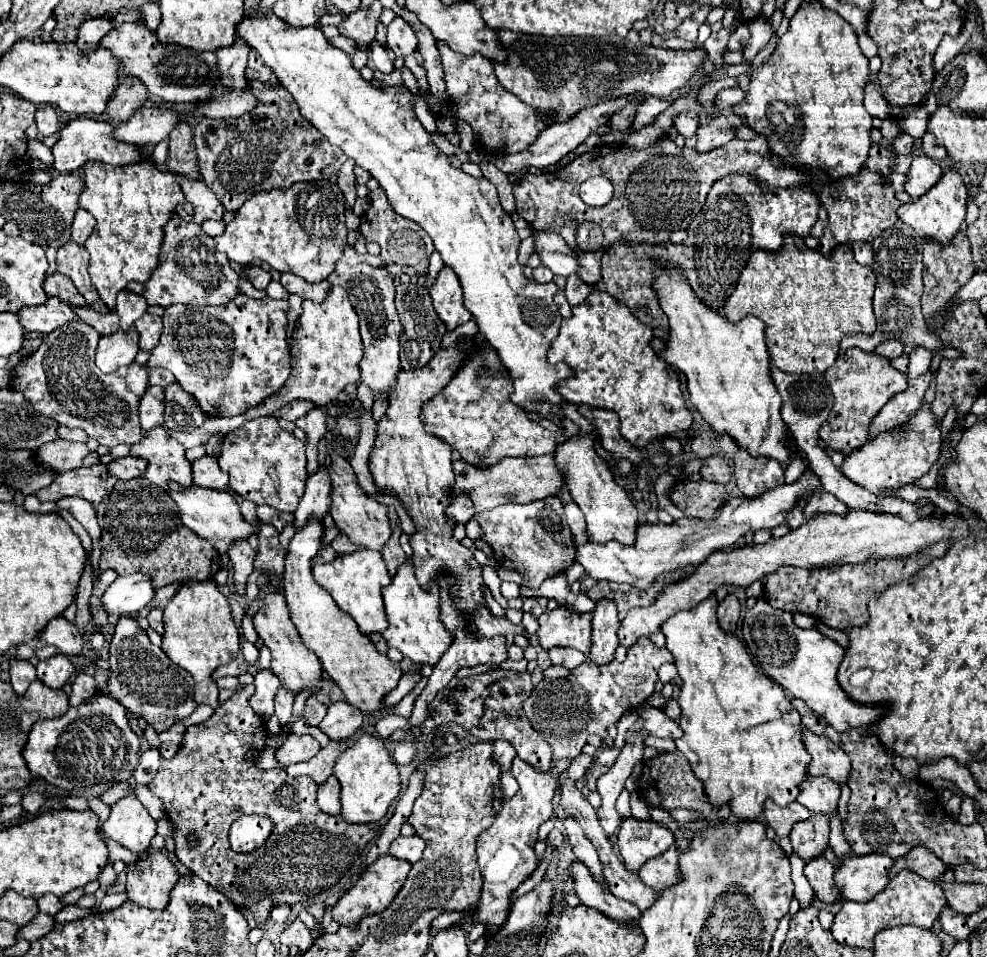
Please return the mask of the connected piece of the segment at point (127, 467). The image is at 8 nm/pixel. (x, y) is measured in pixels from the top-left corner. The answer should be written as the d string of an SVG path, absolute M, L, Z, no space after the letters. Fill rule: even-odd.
M126 456L126 458L118 458L118 460L112 460L108 464L108 470L112 476L120 478L120 480L134 480L134 478L140 478L146 470L146 460L142 458L134 458L134 456Z

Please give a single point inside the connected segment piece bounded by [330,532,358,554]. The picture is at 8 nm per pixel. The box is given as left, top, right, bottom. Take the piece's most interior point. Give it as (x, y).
(340, 543)

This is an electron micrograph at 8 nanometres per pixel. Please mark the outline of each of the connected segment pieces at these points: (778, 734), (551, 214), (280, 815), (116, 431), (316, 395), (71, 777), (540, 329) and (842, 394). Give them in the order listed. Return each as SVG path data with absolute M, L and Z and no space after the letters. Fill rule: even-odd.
M712 596L710 600L706 600L706 604L698 604L698 608L694 608L694 612L678 612L676 616L672 616L670 620L666 620L666 624L662 624L662 632L666 636L666 648L672 652L674 660L676 660L676 668L678 668L678 676L682 678L682 690L680 690L680 696L678 696L678 704L682 708L682 716L680 716L680 728L684 730L684 736L680 740L676 740L676 748L684 754L684 758L690 762L690 768L694 772L694 776L698 780L704 782L704 794L708 796L708 802L714 806L714 808L720 808L724 804L730 806L732 814L738 818L738 820L758 820L760 814L764 812L764 802L770 798L774 800L778 806L788 806L790 802L796 800L796 796L800 794L800 784L804 780L808 780L808 764L810 764L810 754L806 752L804 748L804 742L802 742L802 732L804 732L804 726L800 722L800 714L798 710L790 704L790 700L786 698L786 692L780 684L776 684L774 680L770 680L752 660L750 660L750 654L746 652L746 648L740 644L740 640L736 636L726 636L726 632L722 632L722 628L718 628L718 622L716 622L716 608L718 608L718 602L716 598Z
M664 136L644 150L630 150L624 146L614 146L614 148L598 146L582 156L576 156L564 168L556 168L552 172L542 172L542 174L526 174L524 180L514 186L516 212L532 226L532 230L558 232L566 240L568 246L574 246L576 228L584 220L592 220L602 226L604 248L608 248L614 240L632 240L632 242L646 240L646 242L658 244L658 242L670 240L672 232L686 230L688 224L692 222L692 218L702 210L712 184L730 174L744 174L744 176L754 178L754 182L762 188L762 192L766 192L770 188L798 186L800 182L806 180L806 172L786 172L786 168L782 168L782 172L778 172L774 168L774 164L770 164L770 152L766 152L766 140L762 140L762 136L752 138L752 140L730 140L726 146L716 148L714 152L706 152L706 154L698 154L694 148L678 148L668 136ZM596 174L610 178L610 182L614 186L612 202L606 204L604 208L592 208L592 206L584 204L578 194L580 184Z
M254 684L244 686L240 692L234 692L224 704L220 704L214 714L202 722L186 728L184 744L172 760L162 760L158 774L148 784L150 792L156 794L164 806L170 822L176 828L176 856L178 860L200 876L218 892L226 894L236 906L248 906L256 920L268 920L270 910L278 902L294 904L306 898L314 898L330 886L338 886L350 880L358 870L362 852L370 840L376 838L380 822L370 824L350 824L342 816L324 814L316 804L318 784L308 778L290 778L286 770L260 770L256 768L256 758L266 742L266 724L248 704L254 694ZM242 814L270 816L274 820L274 834L268 842L252 854L236 854L228 842L228 830L236 818ZM188 836L196 836L198 842L188 842Z
M82 320L56 328L44 336L38 350L20 360L14 370L12 386L30 400L36 412L54 418L62 426L82 428L104 446L136 444L142 440L138 406L150 386L148 372L134 362L132 366L118 368L114 374L102 374L94 364L98 338L100 334Z
M334 286L328 294L328 298L322 304L304 300L304 312L294 328L292 334L292 374L290 380L274 394L266 404L260 404L258 408L250 408L248 412L234 416L234 418L208 418L198 430L194 432L174 432L168 430L168 436L176 438L184 448L194 448L200 444L206 444L210 436L214 434L228 434L234 428L242 426L250 418L260 418L266 414L272 414L274 410L286 406L288 402L294 400L310 400L316 406L324 406L328 402L334 402L336 396L348 386L356 384L360 380L360 368L358 360L362 358L362 342L360 342L360 332L358 332L358 314L354 312L346 290Z
M94 696L90 704L70 708L64 716L54 720L36 720L22 756L28 770L52 786L58 786L74 796L100 796L110 784L128 780L138 766L140 738L132 732L122 708L110 696Z
M256 8L256 14L252 18L244 18L238 24L238 36L242 36L248 46L258 52L264 64L272 68L280 84L294 96L302 116L310 120L310 124L318 128L330 140L330 144L340 146L348 158L352 158L358 166L368 170L380 182L392 204L392 210L402 218L414 220L426 230L444 264L456 272L464 288L464 304L478 320L480 334L498 352L504 368L508 370L514 382L512 402L522 406L524 410L534 410L548 416L552 412L552 404L562 402L558 392L554 392L554 386L574 374L570 366L550 364L546 360L550 342L558 336L562 322L552 300L558 292L558 286L556 282L538 284L524 278L522 266L518 264L520 236L514 230L512 218L500 206L496 188L486 178L472 178L462 170L450 166L448 156L442 154L440 148L436 148L430 134L416 118L414 94L406 86L398 84L378 88L372 82L366 82L360 72L350 64L350 56L330 46L318 26L294 28L278 20L274 14L262 14L260 8ZM536 396L544 396L546 402L536 404Z
M858 348L842 352L824 378L834 394L834 406L828 420L820 426L818 436L826 442L826 446L844 456L870 440L872 418L896 392L906 390L908 384L906 376L890 366L890 360L876 356L874 352L862 352Z

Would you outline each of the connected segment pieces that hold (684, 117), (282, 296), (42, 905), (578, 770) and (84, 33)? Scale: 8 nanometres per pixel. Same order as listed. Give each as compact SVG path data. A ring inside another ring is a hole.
M680 114L680 116L674 118L674 128L684 138L692 138L696 134L696 130L698 130L698 118L696 116L688 116L688 114Z
M276 280L270 282L270 286L266 288L266 294L268 294L270 298L274 298L274 300L288 300L286 288L284 288L280 282L276 282Z
M42 896L42 898L38 900L38 910L40 910L40 912L46 912L46 914L52 914L52 916L56 916L64 906L66 906L66 904L60 902L58 896Z
M578 754L578 756L572 760L570 768L568 768L568 778L572 778L572 780L582 778L582 776L590 770L590 766L592 766L592 756L588 756L588 754Z
M100 16L100 18L92 18L92 20L86 20L86 24L82 24L80 28L80 34L78 34L78 48L90 52L94 48L100 46L100 40L112 30L112 22L110 22L110 16Z

